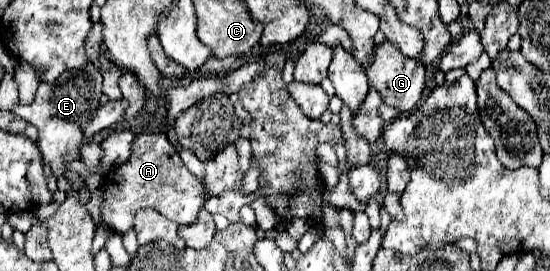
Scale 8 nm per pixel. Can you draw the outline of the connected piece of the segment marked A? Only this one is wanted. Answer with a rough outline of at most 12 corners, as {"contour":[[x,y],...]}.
{"contour":[[164,133],[138,135],[104,173],[102,219],[130,231],[136,211],[178,225],[206,203],[202,181]]}

